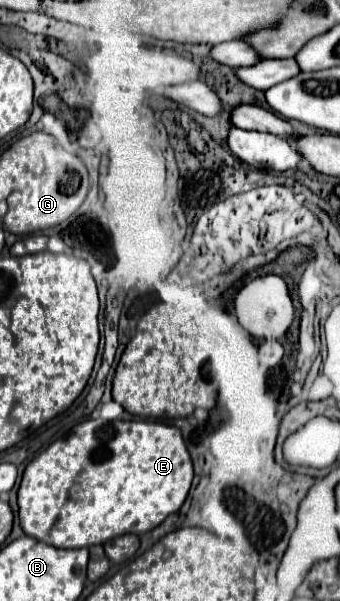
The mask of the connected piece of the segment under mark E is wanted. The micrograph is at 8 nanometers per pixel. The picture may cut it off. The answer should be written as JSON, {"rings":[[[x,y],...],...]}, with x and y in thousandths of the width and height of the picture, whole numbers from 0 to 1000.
{"rings":[[[268,697],[244,704],[244,727],[221,734],[191,730],[185,747],[197,757],[197,784],[215,794],[209,810],[91,817],[85,824],[79,817],[56,817],[56,864],[74,890],[91,890],[174,913],[303,907],[309,900],[368,887],[409,890],[456,880],[468,870],[485,867],[491,857],[515,854],[538,840],[568,800],[568,774],[532,717],[509,707],[462,700],[344,697],[326,704],[303,704],[303,697]]]}

